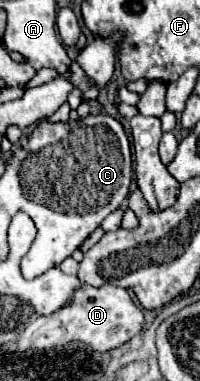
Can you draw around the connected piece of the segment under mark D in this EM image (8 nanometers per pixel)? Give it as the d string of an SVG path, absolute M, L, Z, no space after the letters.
M83 285L83 289L75 293L71 305L59 309L59 313L35 319L19 337L17 351L31 355L35 351L55 349L71 341L83 341L95 351L113 351L123 343L127 343L133 335L141 333L141 329L143 329L143 311L129 297L127 289L119 289L115 285L103 285L99 289Z

